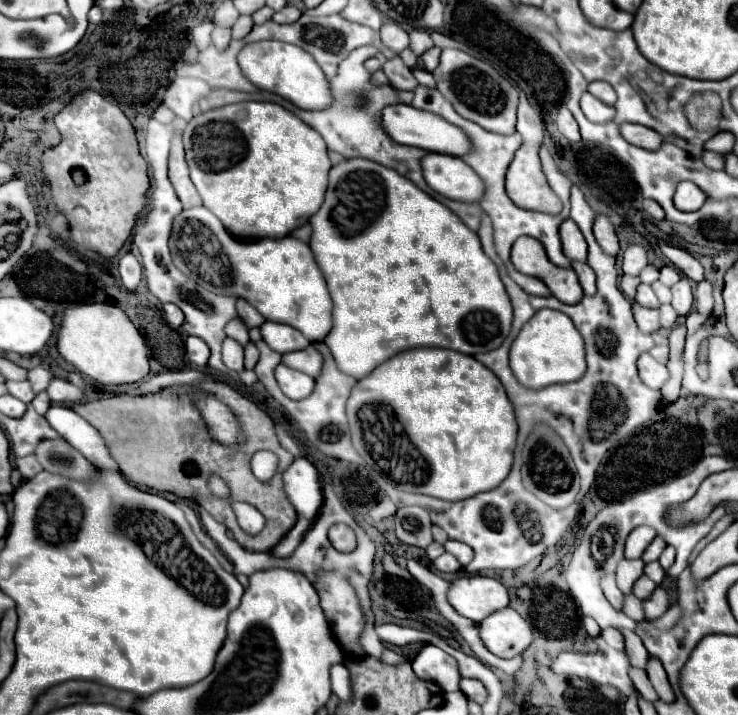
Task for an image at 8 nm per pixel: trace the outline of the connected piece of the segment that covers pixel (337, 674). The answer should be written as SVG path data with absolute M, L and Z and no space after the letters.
M335 664L331 667L331 687L333 687L333 695L337 695L339 699L351 697L349 673L343 664Z

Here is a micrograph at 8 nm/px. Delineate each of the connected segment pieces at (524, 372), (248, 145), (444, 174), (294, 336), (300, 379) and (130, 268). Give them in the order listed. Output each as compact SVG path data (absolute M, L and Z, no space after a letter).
M539 309L515 337L509 351L509 365L515 379L527 389L543 389L551 383L577 381L587 369L583 337L565 313Z
M247 101L209 109L187 123L183 143L191 181L199 191L203 205L211 209L211 213L223 221L225 229L239 239L285 237L295 227L307 223L323 203L327 171L331 169L325 141L315 133L315 129L299 121L295 113L277 103Z
M427 153L421 165L427 185L449 199L473 203L479 201L485 191L483 181L461 157Z
M265 321L261 325L261 337L277 353L291 353L291 351L305 349L309 345L309 341L297 329L291 329L289 325L283 323Z
M285 365L275 367L275 379L277 379L281 391L289 399L305 399L313 391L313 385L315 385L315 381L309 375L289 369Z
M127 253L119 259L119 275L127 289L135 289L141 281L141 265L133 253Z

